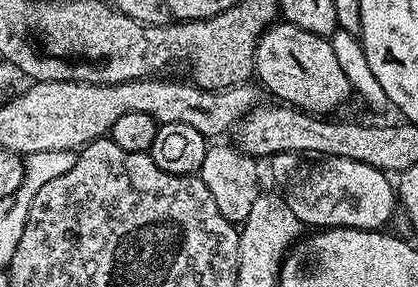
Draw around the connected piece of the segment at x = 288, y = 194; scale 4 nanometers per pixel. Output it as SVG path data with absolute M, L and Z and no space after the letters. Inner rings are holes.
M277 153L269 165L285 202L302 226L377 231L397 211L397 193L390 176L370 164L338 156L305 160L300 154Z

